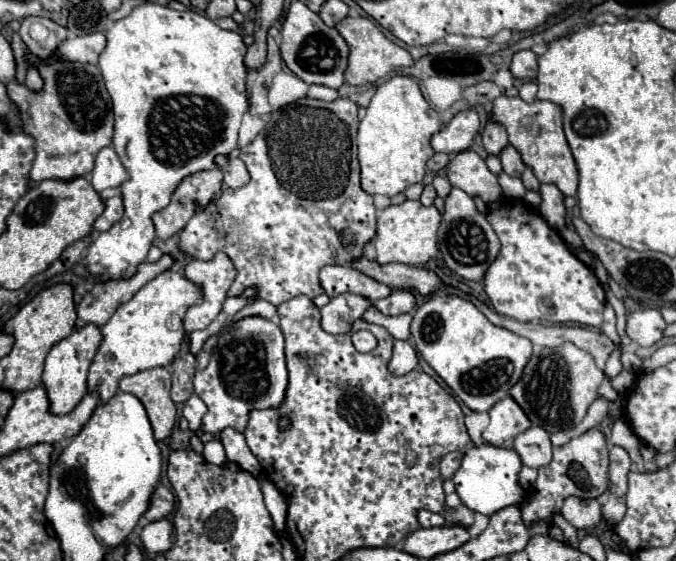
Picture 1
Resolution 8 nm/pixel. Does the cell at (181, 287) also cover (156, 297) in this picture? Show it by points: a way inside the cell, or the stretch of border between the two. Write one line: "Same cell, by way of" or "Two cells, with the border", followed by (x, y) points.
Same cell, by way of (167, 286)

